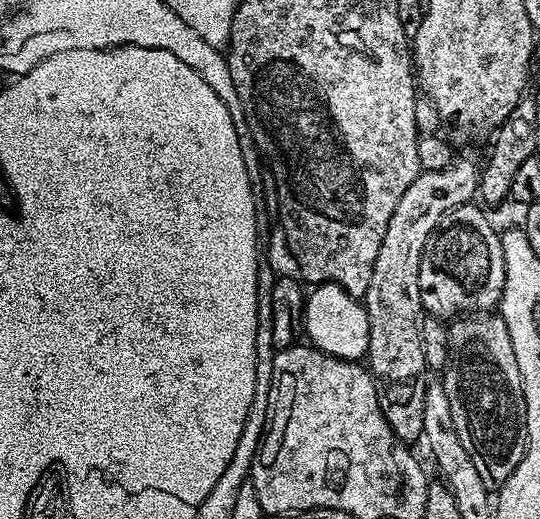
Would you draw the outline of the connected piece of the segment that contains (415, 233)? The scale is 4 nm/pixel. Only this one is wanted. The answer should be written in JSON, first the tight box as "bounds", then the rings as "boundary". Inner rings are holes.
{"bounds":[363,154,479,444],"boundary":[[[459,154],[456,155],[453,162],[447,164],[443,170],[422,171],[422,173],[417,176],[416,180],[411,182],[406,193],[404,193],[399,200],[399,205],[395,206],[395,211],[391,214],[391,219],[387,224],[387,232],[383,234],[383,241],[379,246],[378,257],[375,258],[375,266],[372,267],[370,285],[367,286],[367,290],[365,291],[365,295],[363,297],[365,313],[368,314],[369,328],[368,350],[366,352],[367,366],[373,375],[373,380],[377,383],[377,396],[380,402],[380,409],[383,410],[383,416],[387,418],[388,425],[391,426],[391,430],[396,435],[397,440],[400,440],[400,442],[404,444],[412,444],[411,442],[415,440],[420,441],[422,439],[424,399],[426,398],[426,390],[429,385],[427,379],[425,380],[425,375],[427,375],[427,366],[426,360],[423,358],[422,354],[422,338],[420,330],[424,311],[421,291],[419,290],[419,266],[422,264],[422,254],[425,251],[426,245],[429,243],[430,237],[442,218],[445,217],[446,214],[453,208],[457,208],[459,205],[468,204],[476,197],[479,188],[479,178],[479,164],[476,164],[473,159],[467,156],[460,156]]]}

